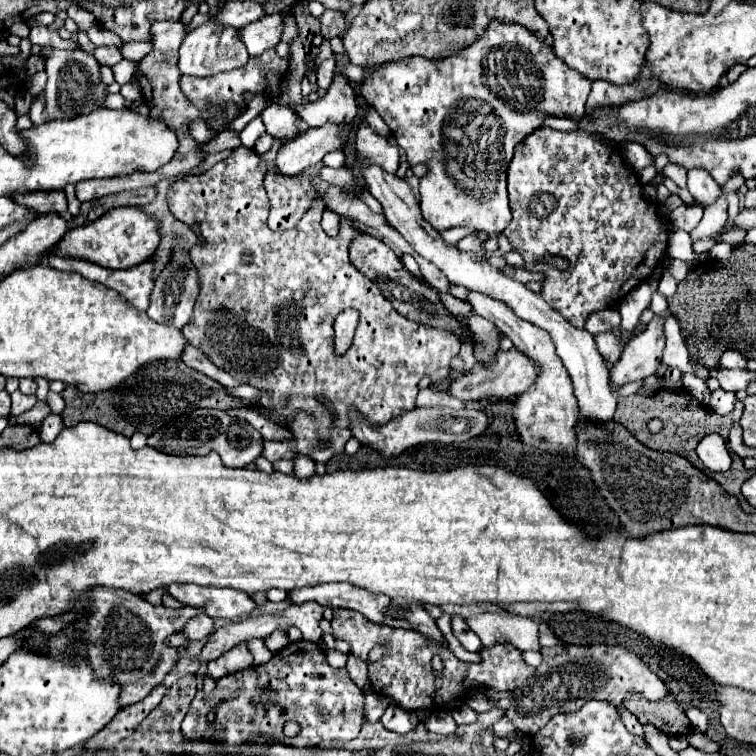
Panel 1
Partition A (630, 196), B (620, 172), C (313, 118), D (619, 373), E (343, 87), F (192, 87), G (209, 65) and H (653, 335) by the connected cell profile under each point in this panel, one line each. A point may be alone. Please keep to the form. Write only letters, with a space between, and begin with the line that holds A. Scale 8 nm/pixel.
A B
C E
D H
F
G

